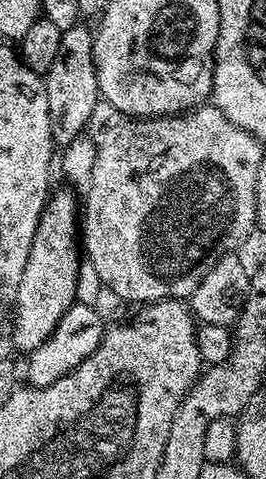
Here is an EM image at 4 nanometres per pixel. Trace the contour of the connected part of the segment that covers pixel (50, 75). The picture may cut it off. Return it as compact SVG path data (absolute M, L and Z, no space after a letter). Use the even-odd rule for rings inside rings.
M83 23L74 25L70 30L62 32L62 42L58 46L58 55L50 70L43 73L46 90L46 106L50 106L50 126L52 142L56 146L66 146L75 136L87 129L90 113L96 101L101 99L96 67L94 66L93 29L84 28Z

